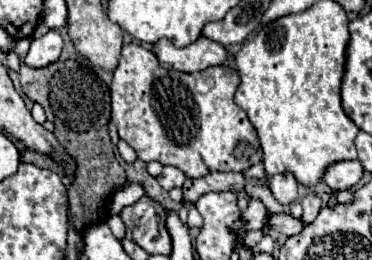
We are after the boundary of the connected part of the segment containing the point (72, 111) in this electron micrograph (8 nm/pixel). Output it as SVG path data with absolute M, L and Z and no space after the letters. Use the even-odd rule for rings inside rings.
M75 60L55 62L41 70L27 68L21 64L19 80L23 92L43 104L47 120L55 124L55 138L65 146L67 154L75 160L77 170L69 186L69 220L77 232L87 230L93 224L109 220L109 204L127 176L113 154L113 144L109 140L107 122L111 118L111 98L107 84L91 70L79 66Z

